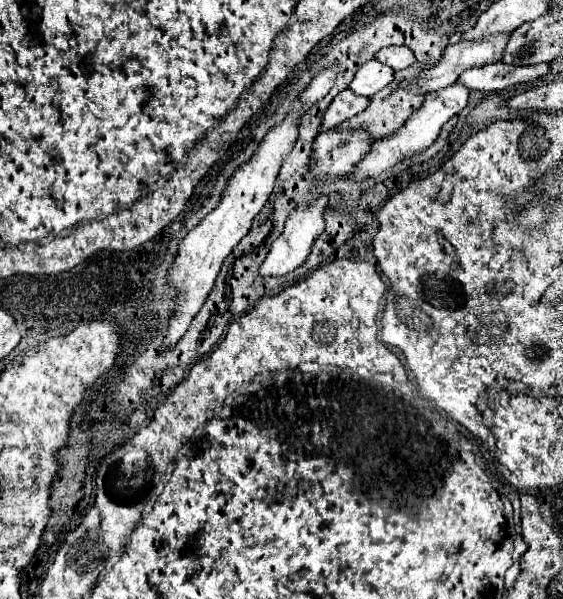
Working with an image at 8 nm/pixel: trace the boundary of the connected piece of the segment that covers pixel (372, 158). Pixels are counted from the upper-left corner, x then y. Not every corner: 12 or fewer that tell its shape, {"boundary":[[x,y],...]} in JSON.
{"boundary":[[451,84],[433,94],[393,134],[379,138],[351,170],[373,178],[427,150],[469,98]]}

